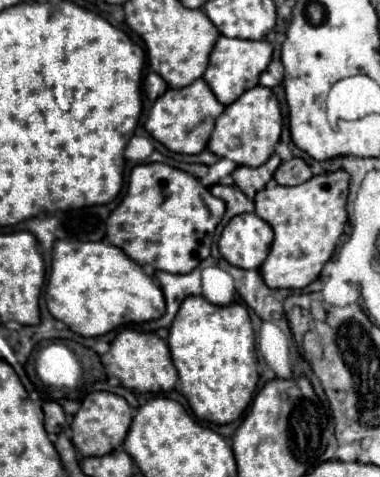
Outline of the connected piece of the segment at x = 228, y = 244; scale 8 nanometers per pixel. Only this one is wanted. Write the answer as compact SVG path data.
M255 213L237 215L231 219L219 239L221 255L235 267L259 269L271 249L271 227Z

